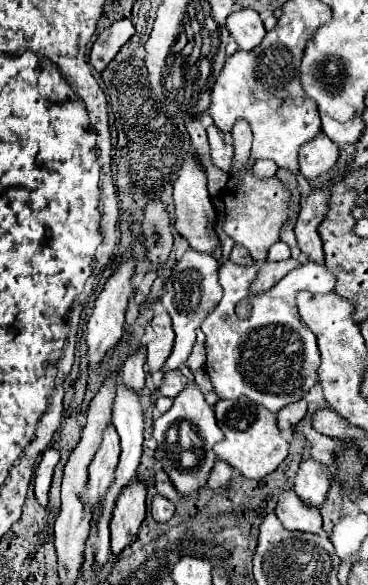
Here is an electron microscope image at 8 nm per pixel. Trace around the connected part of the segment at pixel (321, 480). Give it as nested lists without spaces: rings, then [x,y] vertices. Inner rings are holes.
[[[314,458],[300,462],[300,468],[294,480],[294,490],[300,498],[304,498],[304,502],[320,508],[320,504],[326,498],[328,486],[330,486],[330,474],[324,464],[316,462]]]

